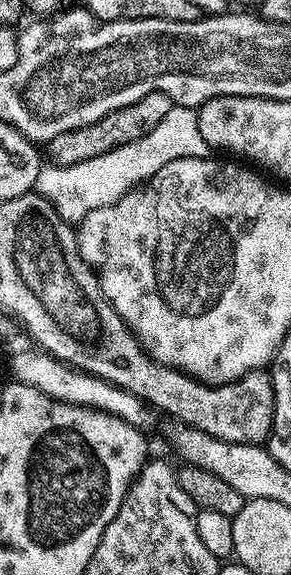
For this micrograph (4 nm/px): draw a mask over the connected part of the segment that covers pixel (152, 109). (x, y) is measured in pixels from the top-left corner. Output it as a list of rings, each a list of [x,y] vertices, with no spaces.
[[[155,93],[146,95],[132,105],[122,107],[118,111],[100,117],[100,121],[84,125],[80,129],[72,129],[68,133],[56,133],[56,137],[44,144],[44,155],[55,167],[78,165],[80,161],[92,161],[92,157],[100,157],[104,153],[112,153],[120,145],[128,145],[128,141],[136,141],[144,137],[144,133],[152,133],[160,121],[168,114],[168,109],[176,106],[174,100],[167,95]]]

